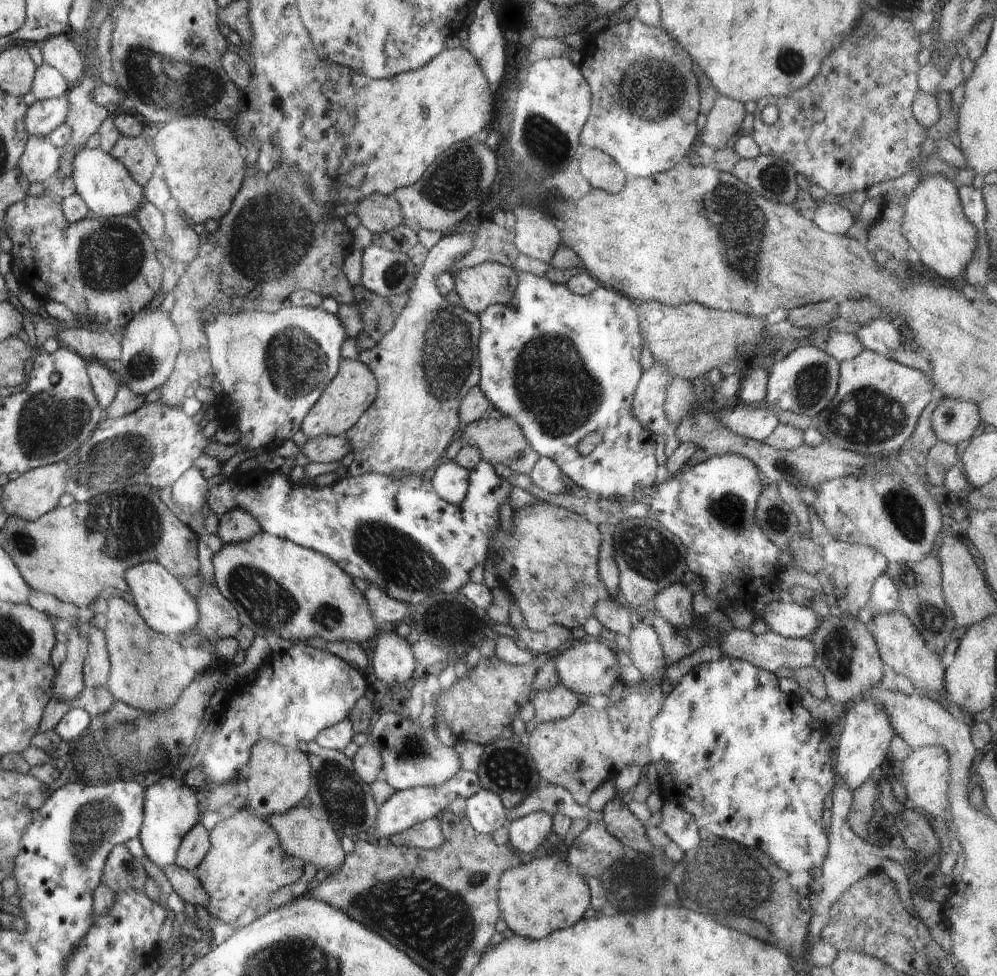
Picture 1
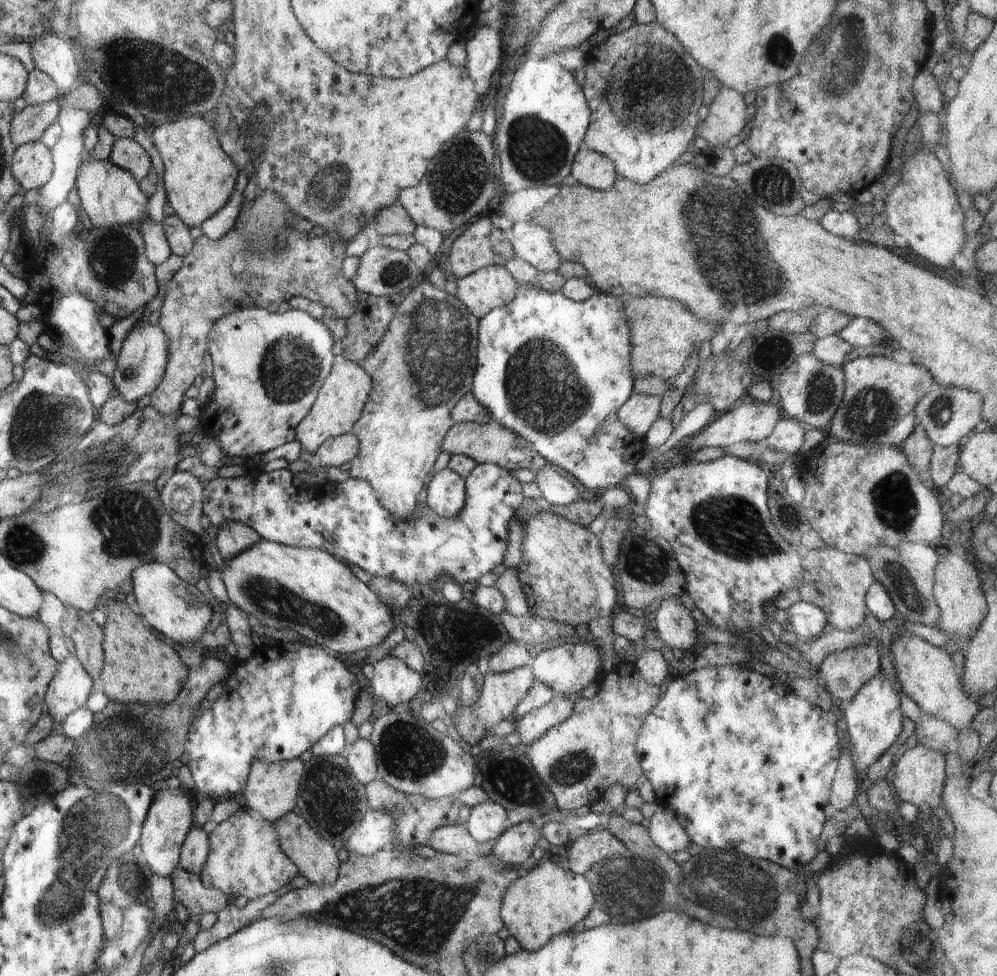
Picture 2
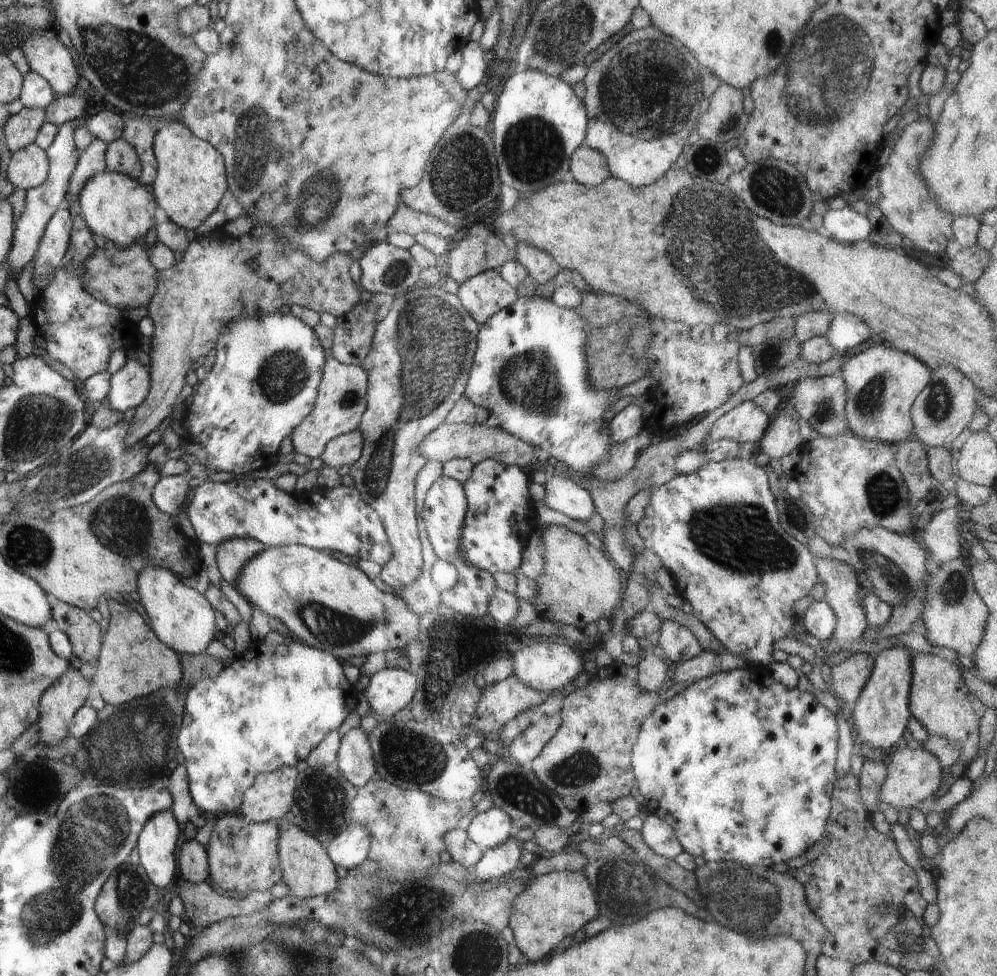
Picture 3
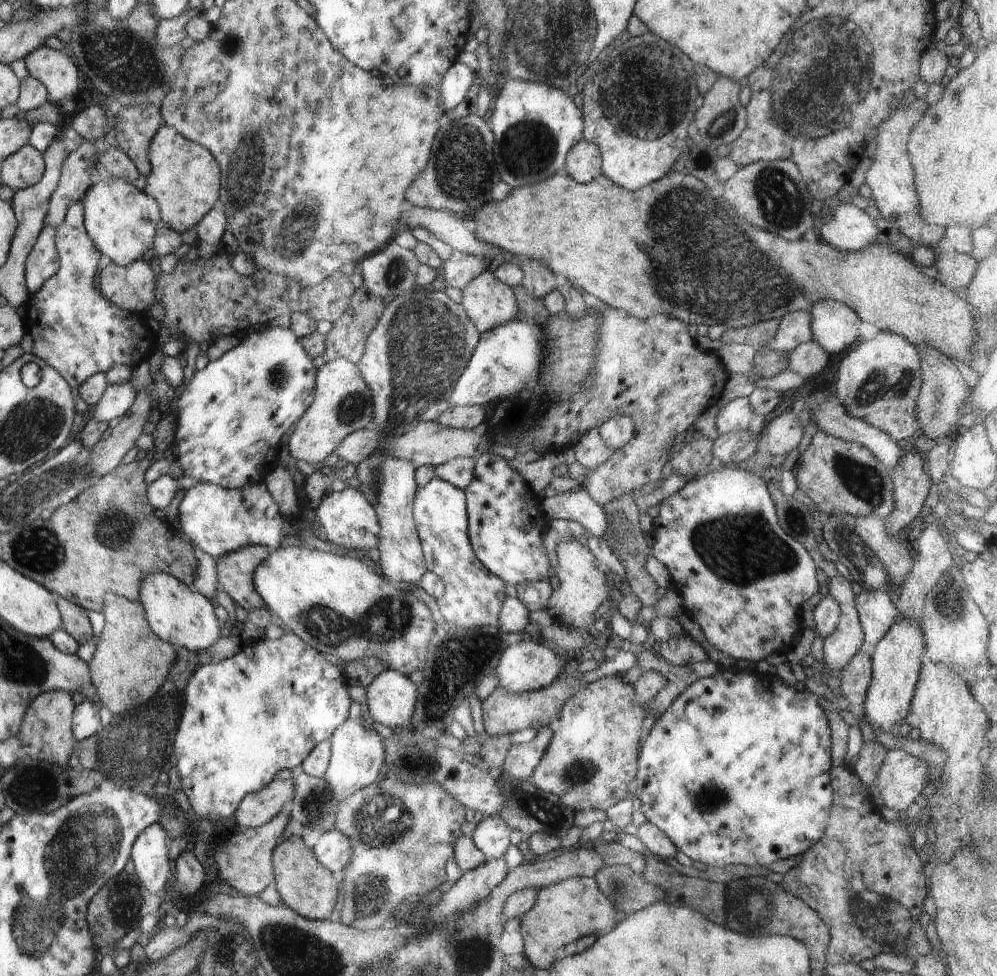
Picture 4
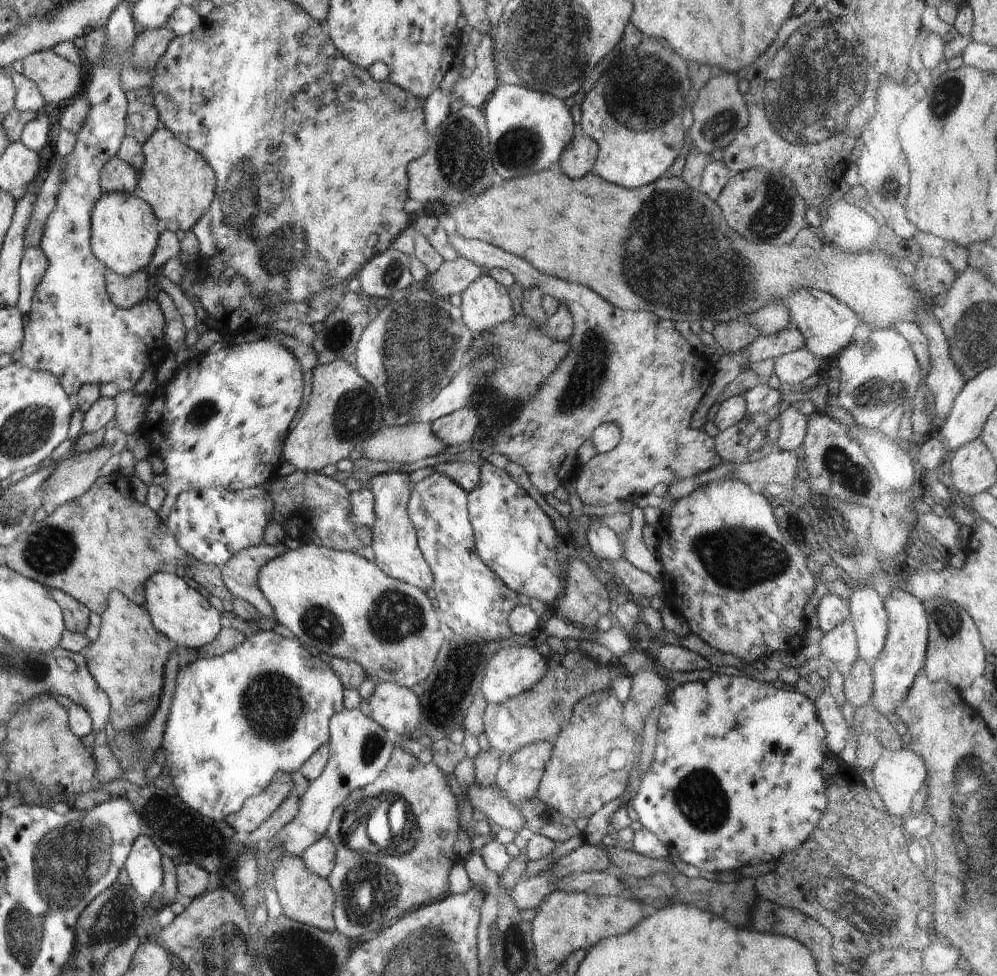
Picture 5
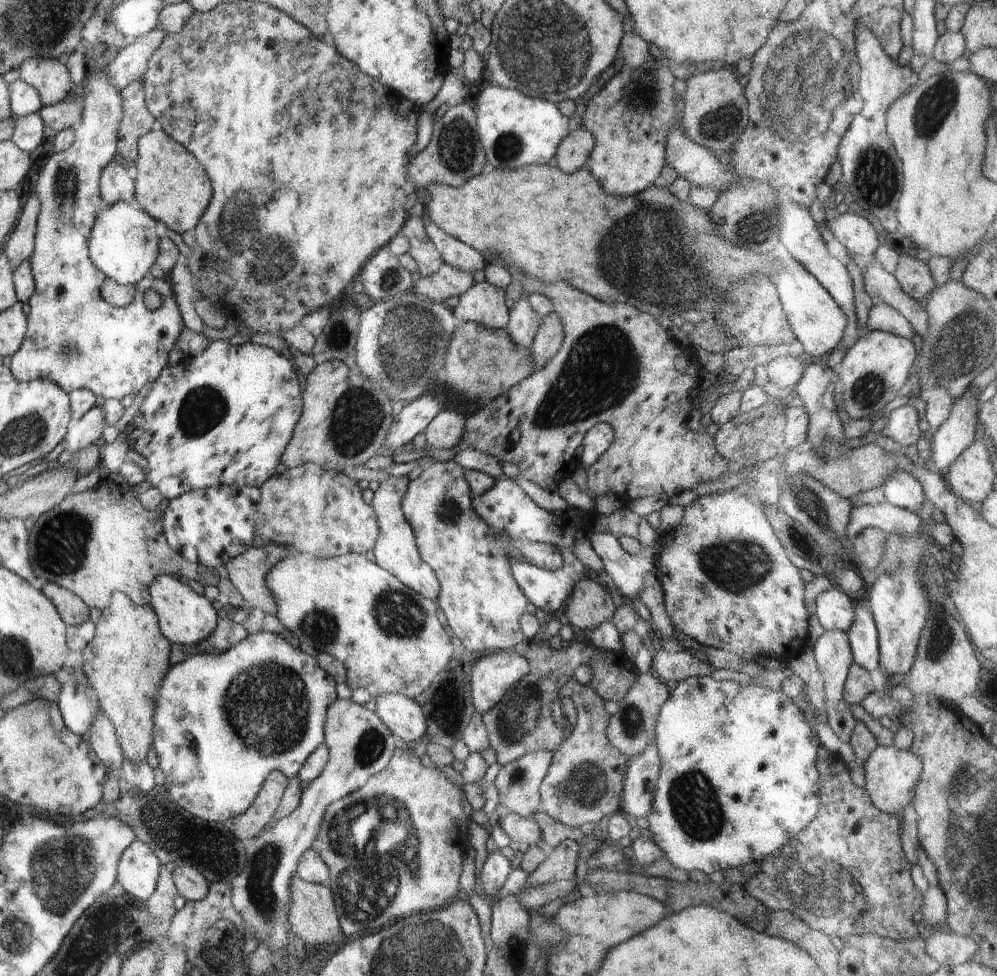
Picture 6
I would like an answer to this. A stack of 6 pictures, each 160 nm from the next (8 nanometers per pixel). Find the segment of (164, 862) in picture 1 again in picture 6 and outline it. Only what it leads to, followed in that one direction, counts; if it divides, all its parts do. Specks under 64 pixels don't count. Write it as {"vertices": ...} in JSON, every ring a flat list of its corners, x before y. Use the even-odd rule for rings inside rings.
{"vertices":[[136,839,119,862,119,881,126,895,137,904,146,902,156,890,158,870,159,857,154,856,154,850,144,841]]}

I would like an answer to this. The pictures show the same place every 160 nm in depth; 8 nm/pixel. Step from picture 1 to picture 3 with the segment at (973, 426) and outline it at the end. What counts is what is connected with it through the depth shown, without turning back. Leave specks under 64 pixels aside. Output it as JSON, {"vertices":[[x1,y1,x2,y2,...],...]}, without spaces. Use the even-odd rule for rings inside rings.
{"vertices":[[952,365,934,369,929,386,920,392,909,412,913,422,913,437,918,438,926,448,956,446,967,433,974,412,980,409,976,405,977,396,978,390,973,382]]}

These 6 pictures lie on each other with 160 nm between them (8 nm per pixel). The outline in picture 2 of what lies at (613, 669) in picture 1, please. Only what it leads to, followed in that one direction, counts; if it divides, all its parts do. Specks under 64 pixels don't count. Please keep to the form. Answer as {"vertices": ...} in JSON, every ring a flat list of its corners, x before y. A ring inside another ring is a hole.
{"vertices":[[562,643,535,656,530,664,530,670,535,681,546,684,555,693,568,698,577,698,586,686,590,686,593,682,598,683,603,672,602,667,599,667,600,654,599,643]]}

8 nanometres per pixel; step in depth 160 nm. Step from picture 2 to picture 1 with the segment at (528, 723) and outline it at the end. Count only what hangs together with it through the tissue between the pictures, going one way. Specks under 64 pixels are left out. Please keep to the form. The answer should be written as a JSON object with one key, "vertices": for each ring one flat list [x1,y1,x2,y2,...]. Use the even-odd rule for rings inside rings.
{"vertices":[[557,683,550,690,542,690,532,700,534,704,534,721,536,726,572,716,583,699,562,684]]}

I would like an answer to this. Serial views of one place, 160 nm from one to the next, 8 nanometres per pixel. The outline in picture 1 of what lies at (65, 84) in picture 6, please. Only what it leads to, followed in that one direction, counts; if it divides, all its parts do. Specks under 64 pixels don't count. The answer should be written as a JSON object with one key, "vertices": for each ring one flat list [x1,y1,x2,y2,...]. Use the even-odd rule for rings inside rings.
{"vertices":[[66,33,52,36,44,41,40,51,43,63,62,73,64,80,70,86,72,82,82,80,82,76,86,75,86,65,82,64,78,50,74,48,72,40,66,38]]}

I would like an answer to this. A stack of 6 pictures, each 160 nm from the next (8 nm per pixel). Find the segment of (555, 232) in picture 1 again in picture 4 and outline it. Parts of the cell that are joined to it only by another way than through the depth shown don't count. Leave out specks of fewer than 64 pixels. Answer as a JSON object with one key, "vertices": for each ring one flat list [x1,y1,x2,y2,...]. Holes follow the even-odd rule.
{"vertices":[[520,258,519,263,524,274,522,286,531,297,542,299,559,285,560,278,557,274,548,270,548,266,540,264,538,260]]}

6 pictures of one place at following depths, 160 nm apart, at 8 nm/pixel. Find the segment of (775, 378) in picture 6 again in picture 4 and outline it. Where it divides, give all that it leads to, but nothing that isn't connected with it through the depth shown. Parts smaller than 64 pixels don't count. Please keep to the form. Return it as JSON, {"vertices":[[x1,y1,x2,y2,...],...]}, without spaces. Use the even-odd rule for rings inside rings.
{"vertices":[[812,339,800,344,790,352,788,369,805,376,809,380,826,368,829,358,829,352,826,352,821,344]]}

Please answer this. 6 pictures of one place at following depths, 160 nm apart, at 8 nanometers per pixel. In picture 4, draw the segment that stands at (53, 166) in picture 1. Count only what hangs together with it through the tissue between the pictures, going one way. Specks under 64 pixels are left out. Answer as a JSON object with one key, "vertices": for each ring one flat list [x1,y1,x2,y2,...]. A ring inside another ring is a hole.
{"vertices":[[29,142,3,160,2,181,14,191,25,189,38,183,45,170,46,160]]}

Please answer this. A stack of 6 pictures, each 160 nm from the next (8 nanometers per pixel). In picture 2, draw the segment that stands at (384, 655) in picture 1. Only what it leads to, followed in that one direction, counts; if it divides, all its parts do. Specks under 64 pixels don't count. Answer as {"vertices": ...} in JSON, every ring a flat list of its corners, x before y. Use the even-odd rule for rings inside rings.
{"vertices":[[389,654,374,665,374,678,369,684,374,699,383,700,391,708,416,696,420,674]]}

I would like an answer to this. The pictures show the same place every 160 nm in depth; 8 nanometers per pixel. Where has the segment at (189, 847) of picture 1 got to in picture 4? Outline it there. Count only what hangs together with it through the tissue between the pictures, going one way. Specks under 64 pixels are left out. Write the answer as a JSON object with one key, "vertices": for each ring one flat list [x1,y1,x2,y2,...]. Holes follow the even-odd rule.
{"vertices":[[192,849,184,851,174,862,174,877,183,896,200,890,204,882,205,867,200,864]]}

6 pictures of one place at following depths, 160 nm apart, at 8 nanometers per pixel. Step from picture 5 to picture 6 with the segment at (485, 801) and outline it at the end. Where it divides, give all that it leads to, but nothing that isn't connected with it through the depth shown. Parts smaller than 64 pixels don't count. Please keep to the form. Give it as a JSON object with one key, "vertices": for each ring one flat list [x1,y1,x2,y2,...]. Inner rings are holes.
{"vertices":[[499,812,494,818,495,824,504,828,504,832,514,842,522,844,522,849,537,845,541,840,541,830,532,816,523,817,510,812]]}

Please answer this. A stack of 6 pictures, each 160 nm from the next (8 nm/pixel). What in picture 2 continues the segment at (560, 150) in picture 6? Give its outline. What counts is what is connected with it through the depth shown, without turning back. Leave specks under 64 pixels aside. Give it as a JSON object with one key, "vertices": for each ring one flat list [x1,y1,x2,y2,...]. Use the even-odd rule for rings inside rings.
{"vertices":[[585,146,578,150,571,174,578,182,596,190,608,190,618,178,612,160]]}

